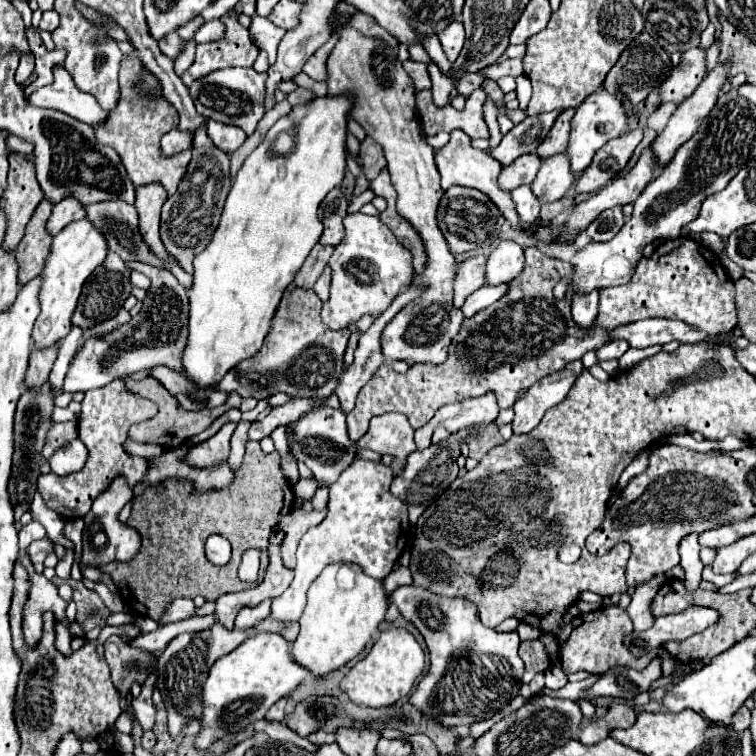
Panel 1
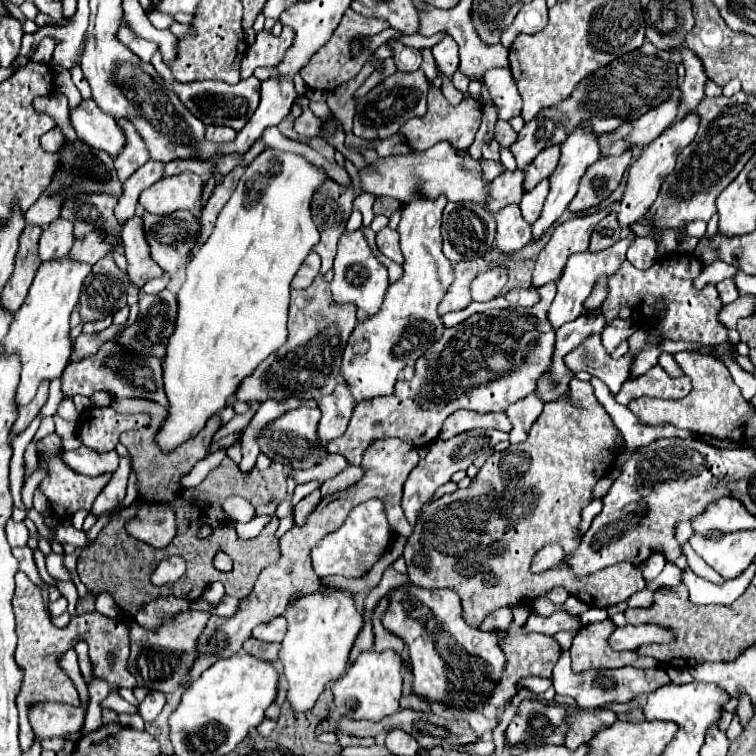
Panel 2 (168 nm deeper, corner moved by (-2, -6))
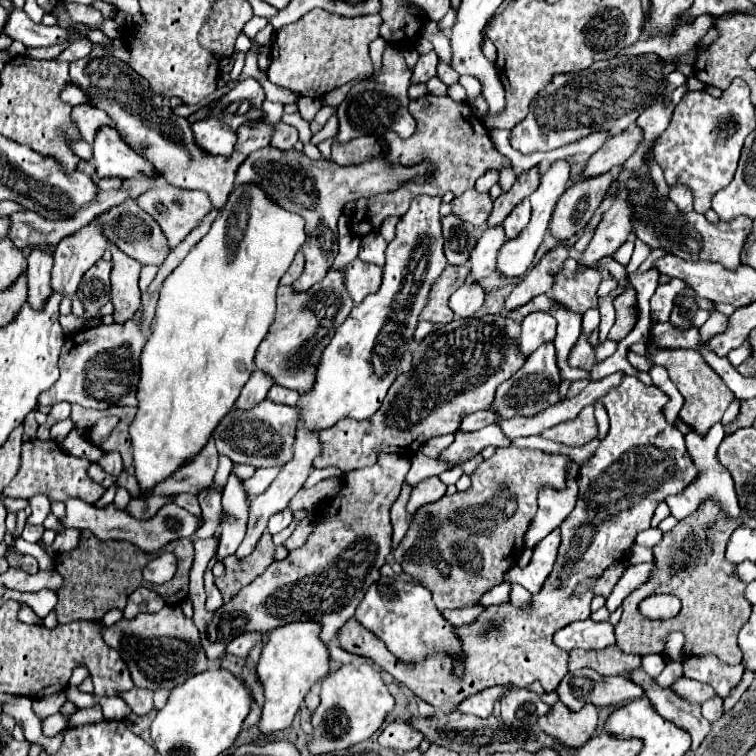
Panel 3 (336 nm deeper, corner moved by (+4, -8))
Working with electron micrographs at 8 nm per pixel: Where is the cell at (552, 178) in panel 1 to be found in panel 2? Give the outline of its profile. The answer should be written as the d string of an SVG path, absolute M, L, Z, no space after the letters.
M540 181L532 191L528 191L522 201L520 201L520 211L522 211L522 217L528 221L528 223L534 223L542 211L542 203L548 195L548 181Z

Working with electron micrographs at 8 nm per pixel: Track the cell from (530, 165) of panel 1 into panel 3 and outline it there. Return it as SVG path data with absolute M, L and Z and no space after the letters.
M472 187L462 195L454 197L452 213L472 223L474 227L484 227L488 221L488 215L492 213L492 203L494 199L490 197L490 193L478 193L476 187Z

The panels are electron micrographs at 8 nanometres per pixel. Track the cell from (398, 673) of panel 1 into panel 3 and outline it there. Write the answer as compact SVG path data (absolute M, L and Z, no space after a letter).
M348 663L330 673L322 681L320 699L322 701L312 715L314 737L308 743L308 749L312 749L312 753L328 753L332 749L344 749L368 739L374 731L380 729L386 715L394 709L394 699L388 693L380 671L368 663Z

